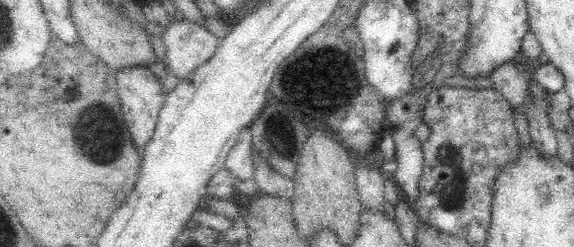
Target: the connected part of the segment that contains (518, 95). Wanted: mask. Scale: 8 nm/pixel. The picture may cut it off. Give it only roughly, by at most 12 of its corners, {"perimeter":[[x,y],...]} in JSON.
{"perimeter":[[515,62],[499,64],[489,74],[513,108],[524,113],[528,77]]}

